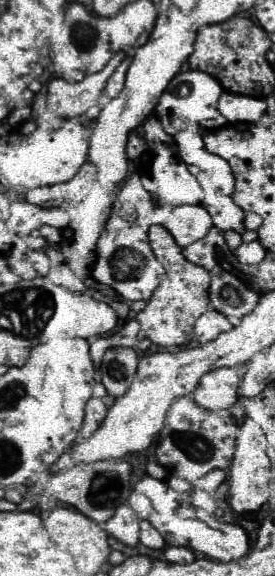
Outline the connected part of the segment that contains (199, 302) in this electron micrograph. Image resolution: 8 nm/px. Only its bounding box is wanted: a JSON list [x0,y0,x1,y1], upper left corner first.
[89,225,209,369]

